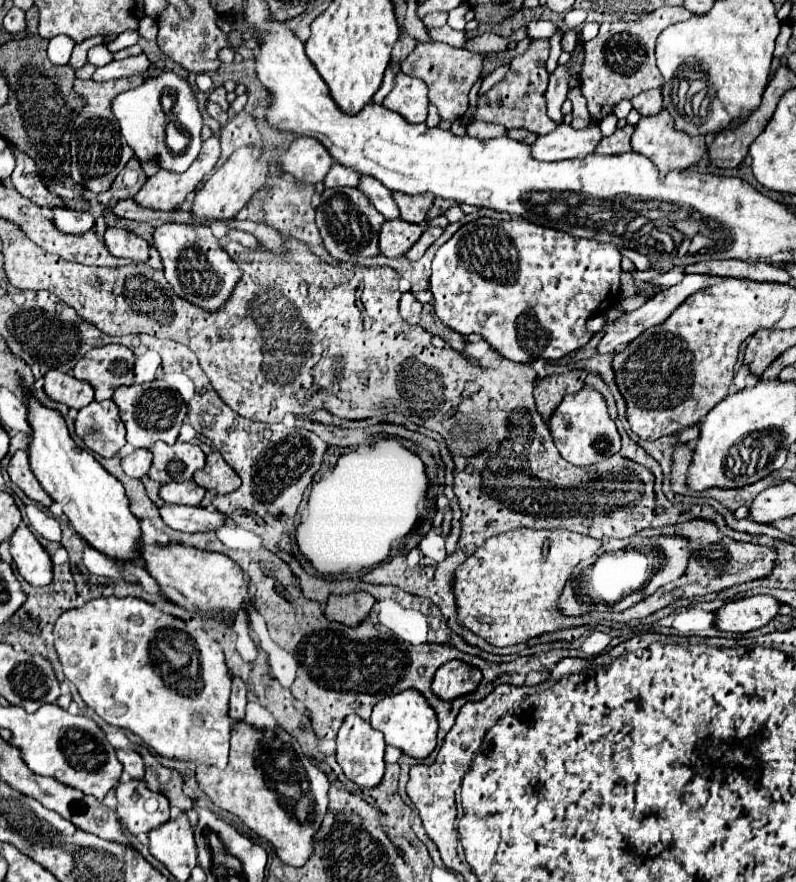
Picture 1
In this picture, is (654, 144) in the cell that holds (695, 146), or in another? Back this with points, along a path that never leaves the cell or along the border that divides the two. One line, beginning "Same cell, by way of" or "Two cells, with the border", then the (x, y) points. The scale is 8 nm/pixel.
Same cell, by way of (674, 149)

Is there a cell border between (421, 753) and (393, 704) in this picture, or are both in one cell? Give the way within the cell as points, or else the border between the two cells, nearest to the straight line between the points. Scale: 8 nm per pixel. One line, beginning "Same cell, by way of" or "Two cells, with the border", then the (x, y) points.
Same cell, by way of (409, 726)

